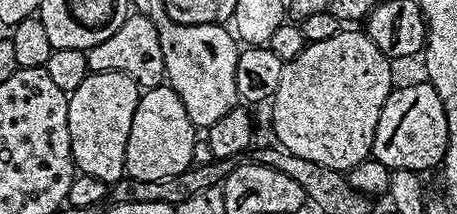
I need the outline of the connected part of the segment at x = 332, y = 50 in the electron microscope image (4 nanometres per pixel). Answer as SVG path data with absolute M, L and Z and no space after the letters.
M341 29L333 37L325 37L325 41L308 43L301 53L297 53L297 57L293 57L293 61L283 64L281 85L277 85L277 93L269 103L269 108L271 107L271 127L275 130L276 140L274 139L274 142L280 148L288 151L289 154L296 154L297 157L303 157L308 161L317 162L318 165L329 166L333 170L342 173L350 172L352 168L358 166L359 163L365 162L371 155L373 133L377 133L377 121L381 117L381 109L393 89L393 82L391 83L392 60L387 59L385 53L381 53L381 49L377 49L377 45L373 45L373 41L366 33L362 30L355 30L359 29Z

